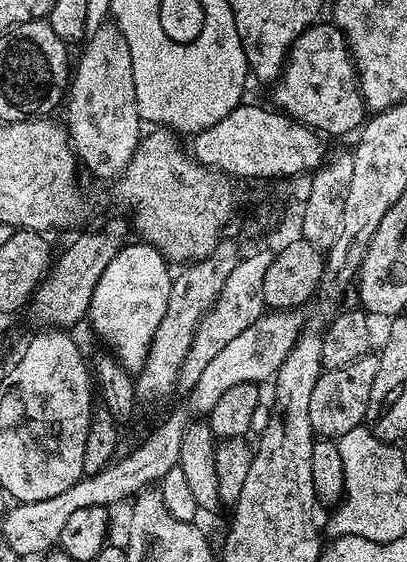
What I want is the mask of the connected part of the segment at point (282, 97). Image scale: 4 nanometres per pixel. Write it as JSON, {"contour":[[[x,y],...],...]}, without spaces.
{"contour":[[[331,21],[313,23],[293,41],[291,47],[288,48],[288,58],[284,61],[280,78],[271,84],[270,90],[272,90],[273,101],[277,103],[273,104],[283,114],[325,136],[348,135],[352,130],[353,134],[366,119],[364,98],[360,92],[360,81],[356,77],[352,55],[348,52],[348,42],[344,40],[344,34],[337,29],[336,24]]]}

